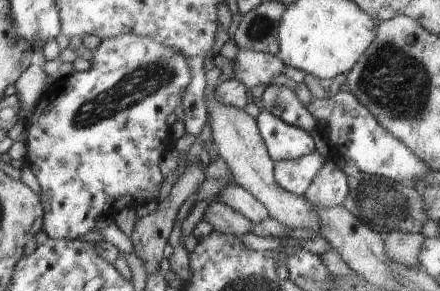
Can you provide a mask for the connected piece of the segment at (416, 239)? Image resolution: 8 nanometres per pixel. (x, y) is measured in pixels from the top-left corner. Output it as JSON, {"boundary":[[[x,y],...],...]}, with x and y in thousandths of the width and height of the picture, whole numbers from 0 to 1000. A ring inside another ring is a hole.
{"boundary":[[[891,794],[870,811],[882,890],[891,890],[895,904],[909,904],[927,924],[957,911],[950,876],[955,876],[955,856],[964,835],[964,808]]]}

